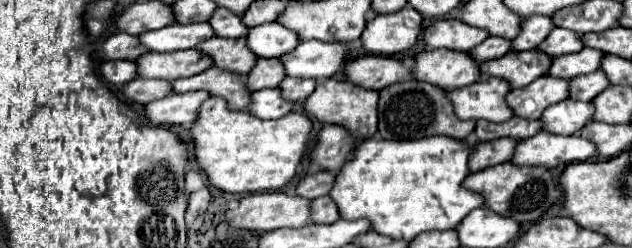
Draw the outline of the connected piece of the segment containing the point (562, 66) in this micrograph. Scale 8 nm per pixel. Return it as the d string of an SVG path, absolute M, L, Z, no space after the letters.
M582 48L576 54L566 54L560 58L552 60L552 66L548 68L548 76L554 78L566 78L572 80L574 76L580 74L590 74L596 72L600 68L600 58L604 54L600 50L592 50L592 48Z

